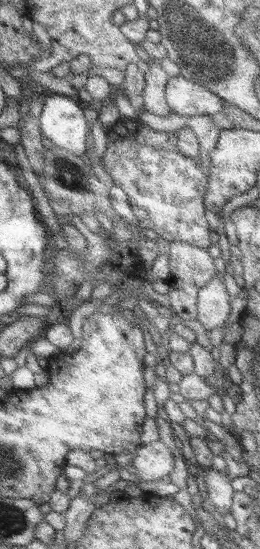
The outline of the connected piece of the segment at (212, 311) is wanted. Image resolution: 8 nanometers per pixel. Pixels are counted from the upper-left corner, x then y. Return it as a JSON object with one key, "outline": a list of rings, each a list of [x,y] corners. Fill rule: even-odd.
{"outline":[[[213,276],[199,289],[196,319],[207,332],[224,326],[229,317],[231,301],[224,282],[218,276]]]}

